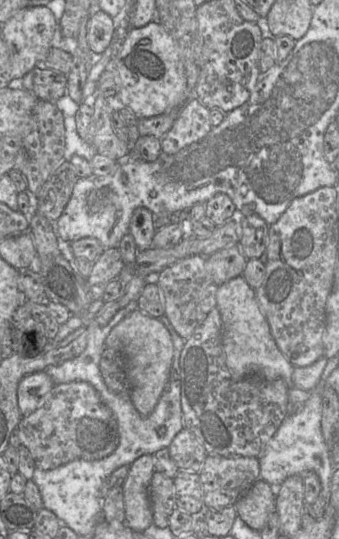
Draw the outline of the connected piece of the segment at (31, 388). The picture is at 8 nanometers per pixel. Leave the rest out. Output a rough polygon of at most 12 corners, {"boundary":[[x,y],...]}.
{"boundary":[[45,371],[23,377],[17,389],[22,417],[40,407],[54,386]]}

